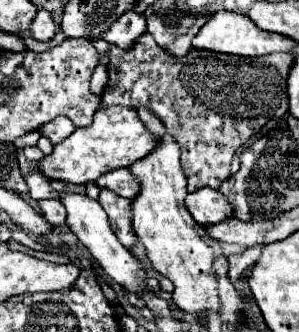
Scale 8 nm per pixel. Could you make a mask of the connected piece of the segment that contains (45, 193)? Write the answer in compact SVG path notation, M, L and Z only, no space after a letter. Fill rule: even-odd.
M40 171L28 173L24 179L26 179L26 183L28 183L28 193L30 193L30 197L32 197L34 201L58 197L58 193L50 187L50 179L44 177Z

